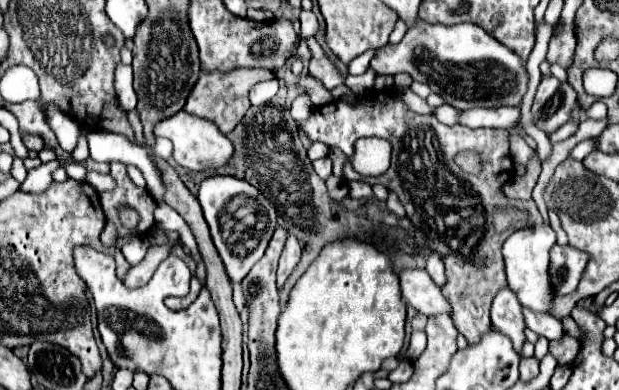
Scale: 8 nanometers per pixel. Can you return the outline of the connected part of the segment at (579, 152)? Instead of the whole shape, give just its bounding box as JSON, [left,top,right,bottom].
[569,139,595,161]

